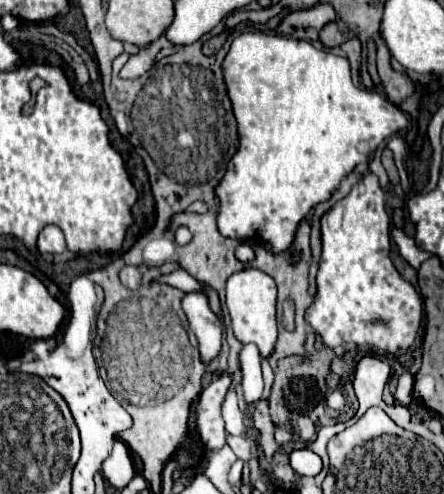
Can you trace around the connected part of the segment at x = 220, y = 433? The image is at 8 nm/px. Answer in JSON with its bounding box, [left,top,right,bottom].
[196,374,232,452]

